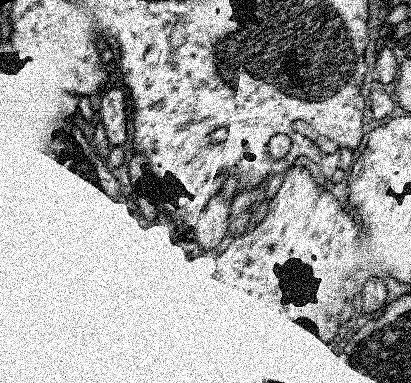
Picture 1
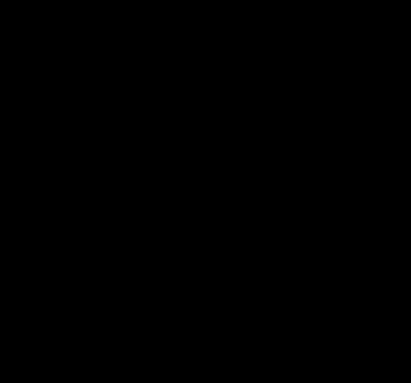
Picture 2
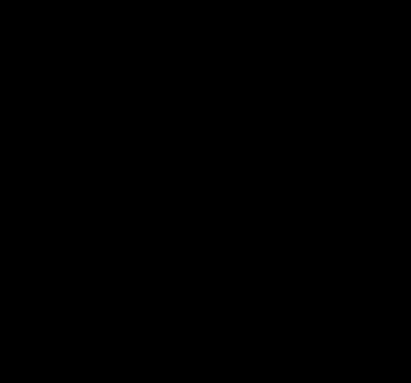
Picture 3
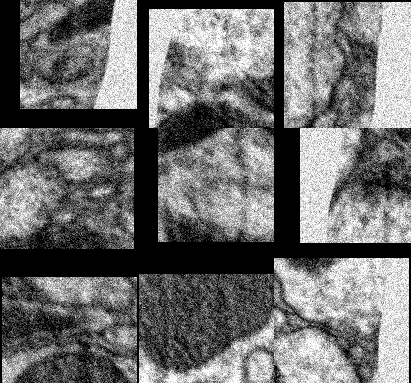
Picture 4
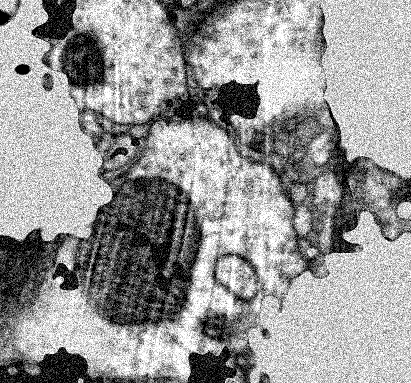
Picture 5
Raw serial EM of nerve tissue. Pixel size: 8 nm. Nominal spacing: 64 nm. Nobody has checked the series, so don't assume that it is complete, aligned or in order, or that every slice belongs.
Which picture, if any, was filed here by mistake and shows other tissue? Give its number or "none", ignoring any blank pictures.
none

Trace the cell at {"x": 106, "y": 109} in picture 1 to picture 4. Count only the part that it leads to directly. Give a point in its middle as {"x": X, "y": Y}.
{"x": 83, "y": 165}

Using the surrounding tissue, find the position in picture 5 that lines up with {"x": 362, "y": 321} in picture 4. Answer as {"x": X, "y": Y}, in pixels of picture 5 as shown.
{"x": 174, "y": 86}

